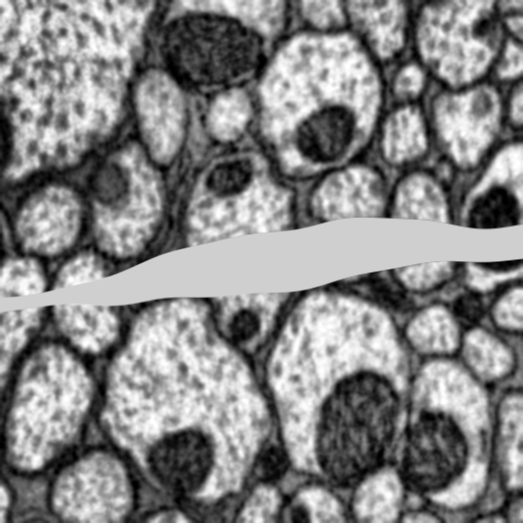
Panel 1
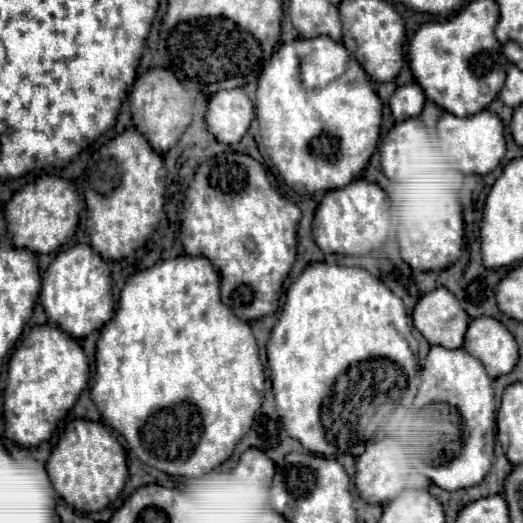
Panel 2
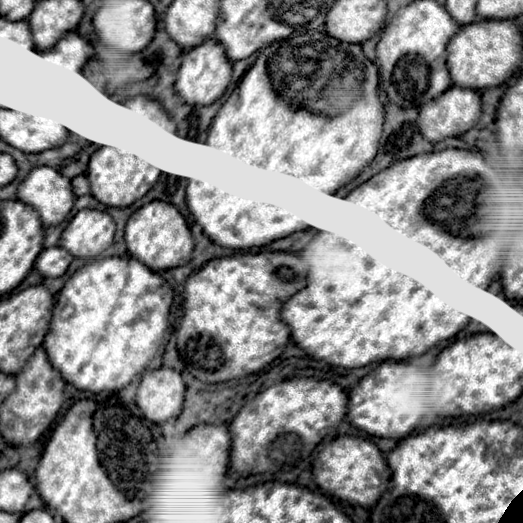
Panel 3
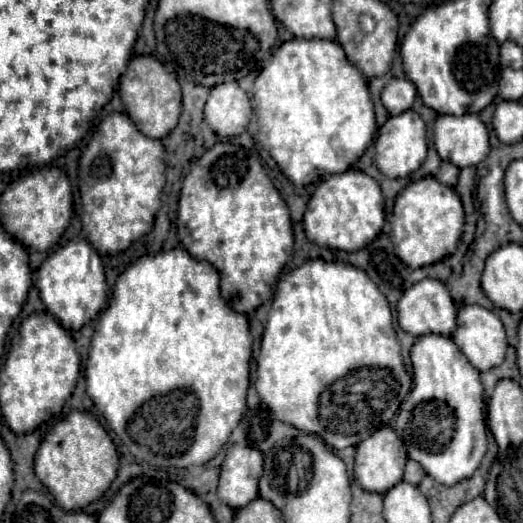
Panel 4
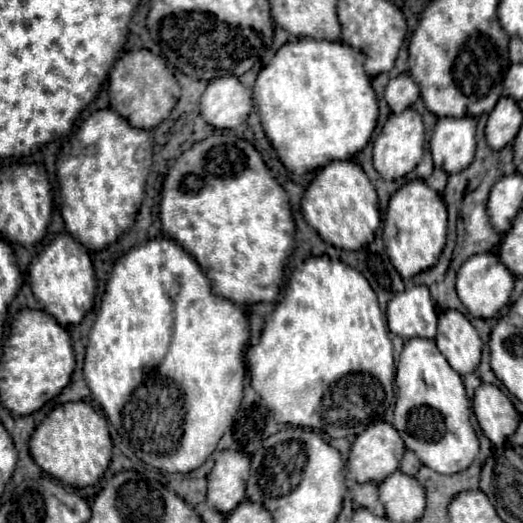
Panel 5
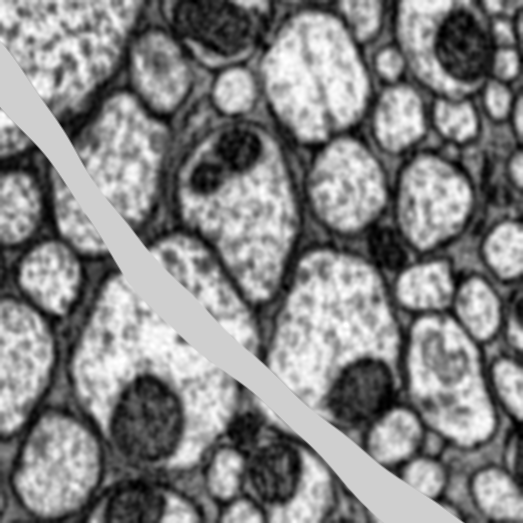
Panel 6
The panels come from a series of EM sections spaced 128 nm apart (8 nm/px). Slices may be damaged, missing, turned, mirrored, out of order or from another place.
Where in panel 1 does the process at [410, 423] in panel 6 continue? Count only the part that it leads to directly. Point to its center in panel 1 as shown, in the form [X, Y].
[377, 502]

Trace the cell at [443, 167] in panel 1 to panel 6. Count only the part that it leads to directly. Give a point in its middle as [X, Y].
[451, 152]

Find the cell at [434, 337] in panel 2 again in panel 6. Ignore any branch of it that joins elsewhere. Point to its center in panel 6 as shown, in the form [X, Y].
[428, 286]

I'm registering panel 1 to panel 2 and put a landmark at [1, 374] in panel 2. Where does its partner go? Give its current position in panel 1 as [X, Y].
[3, 389]

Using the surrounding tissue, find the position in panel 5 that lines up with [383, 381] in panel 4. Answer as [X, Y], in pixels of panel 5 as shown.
[382, 383]

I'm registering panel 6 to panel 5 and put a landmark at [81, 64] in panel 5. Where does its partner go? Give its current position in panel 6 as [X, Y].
[106, 37]

